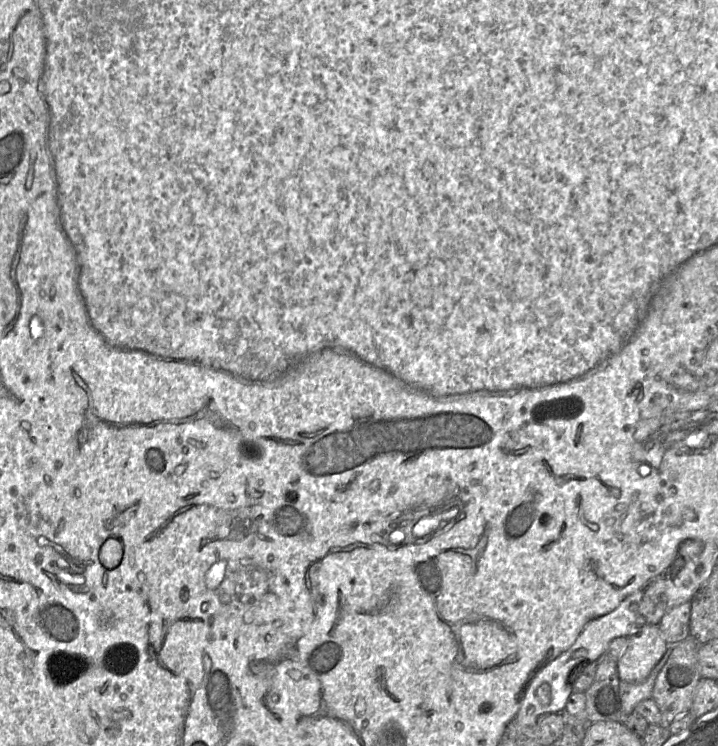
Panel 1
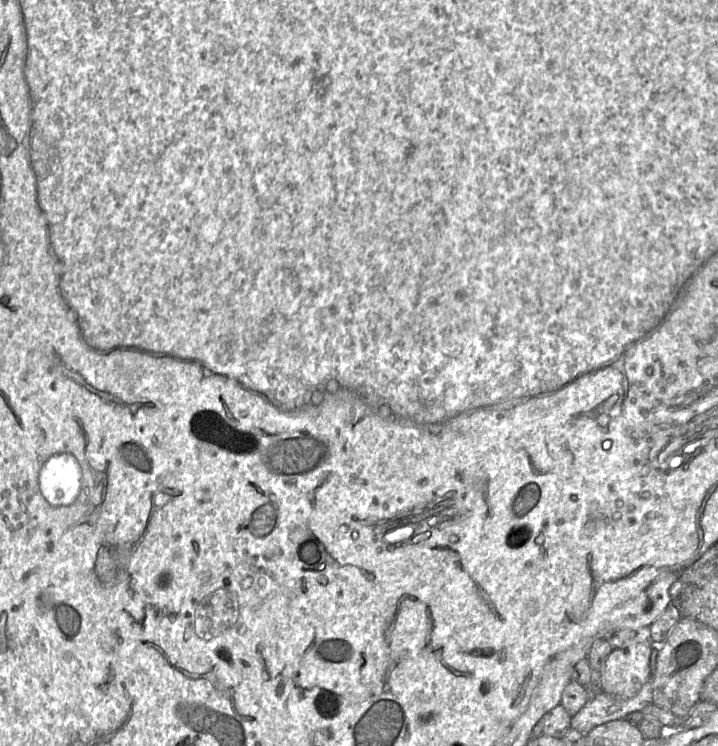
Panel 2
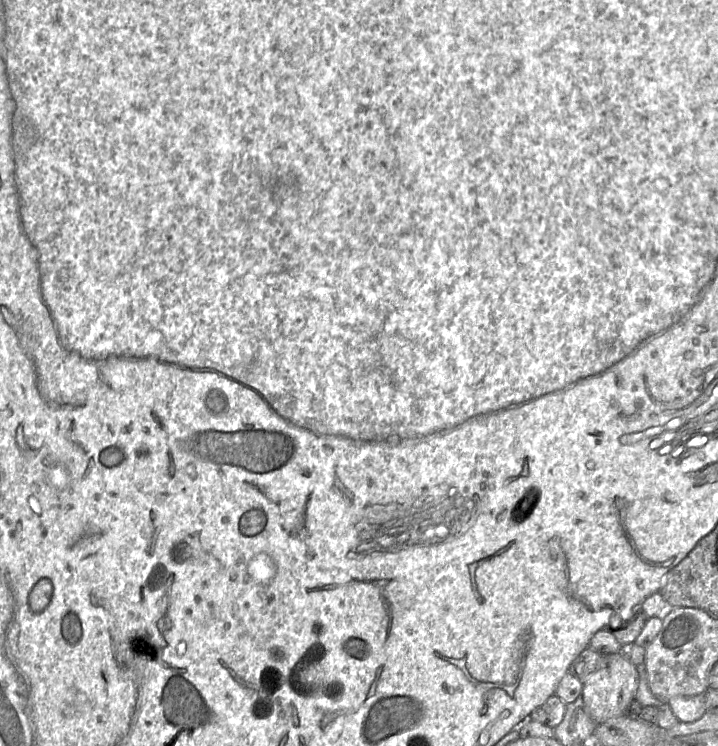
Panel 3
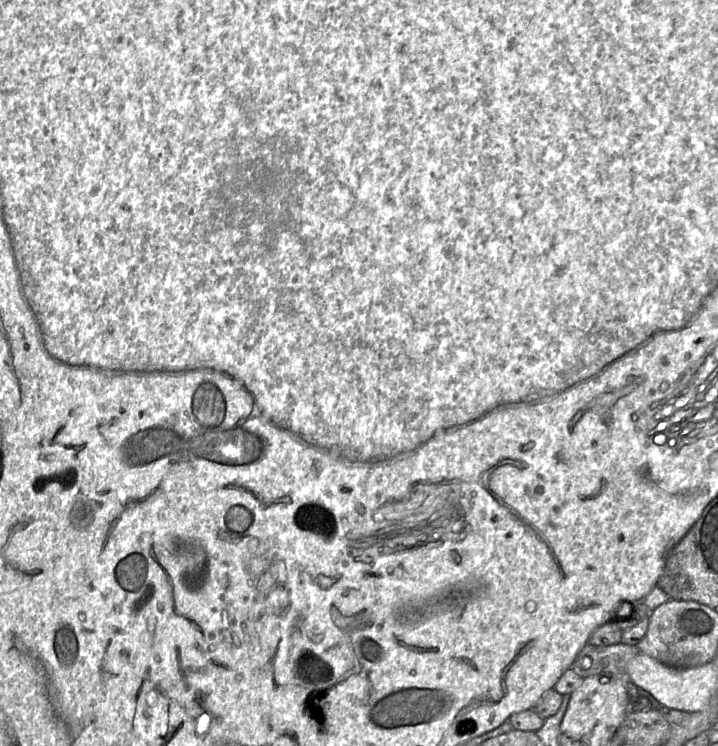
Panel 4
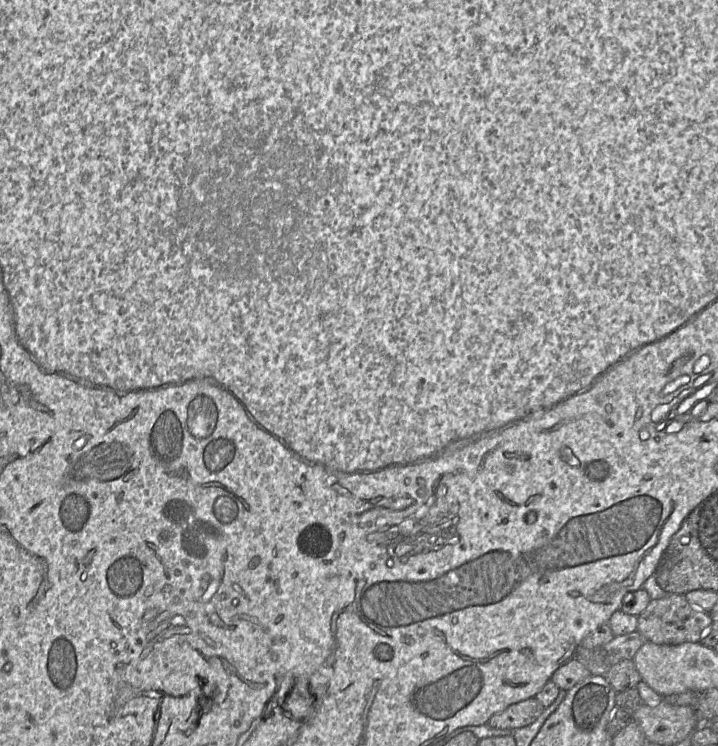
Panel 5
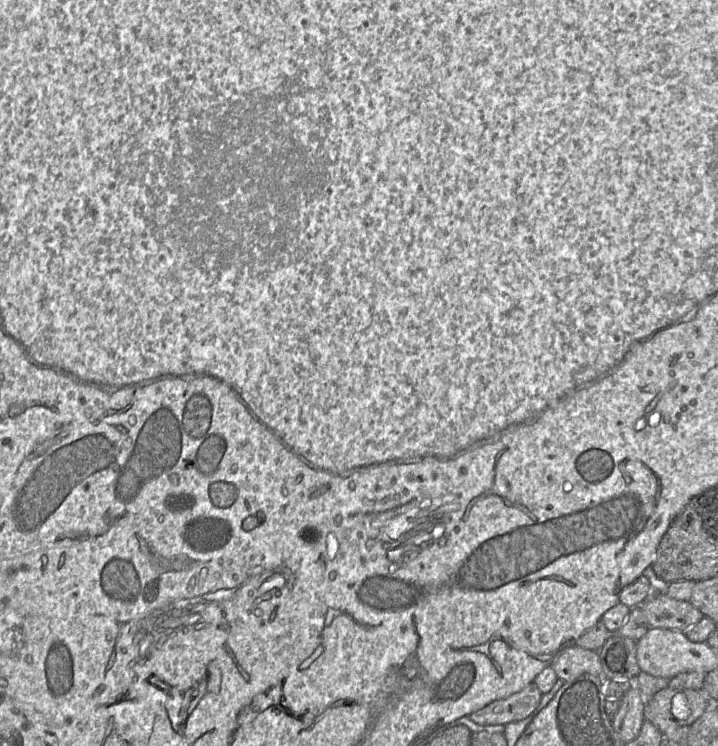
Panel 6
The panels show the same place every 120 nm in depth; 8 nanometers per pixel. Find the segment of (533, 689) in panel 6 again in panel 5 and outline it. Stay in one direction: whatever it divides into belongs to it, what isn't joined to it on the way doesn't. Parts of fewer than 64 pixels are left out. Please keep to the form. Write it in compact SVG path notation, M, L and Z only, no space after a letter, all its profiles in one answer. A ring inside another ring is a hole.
M535 697L528 698L494 714L487 725L498 729L521 728L533 723L543 710L544 707Z

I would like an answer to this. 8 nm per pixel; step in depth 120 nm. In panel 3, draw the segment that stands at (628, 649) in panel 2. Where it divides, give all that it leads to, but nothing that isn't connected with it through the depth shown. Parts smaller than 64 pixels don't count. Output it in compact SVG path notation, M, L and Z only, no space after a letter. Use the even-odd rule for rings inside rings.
M625 653L607 655L607 664L588 675L583 682L581 699L582 707L598 724L623 715L635 699L638 688L638 668L628 659Z

